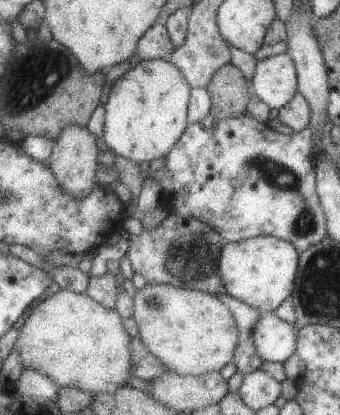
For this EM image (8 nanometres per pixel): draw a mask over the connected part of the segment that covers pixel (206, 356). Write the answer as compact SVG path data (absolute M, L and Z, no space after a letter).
M147 284L138 289L133 318L140 331L138 337L166 370L178 375L199 376L220 371L233 362L239 331L232 312L216 295L169 285Z

